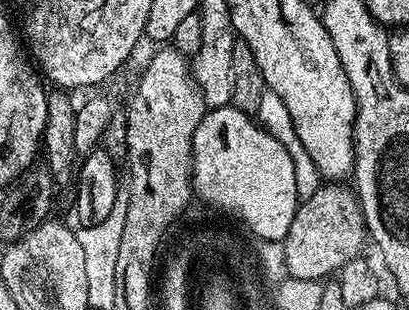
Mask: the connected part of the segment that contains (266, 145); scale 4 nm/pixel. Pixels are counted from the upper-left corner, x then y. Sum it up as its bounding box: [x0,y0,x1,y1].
[192,105,301,242]

